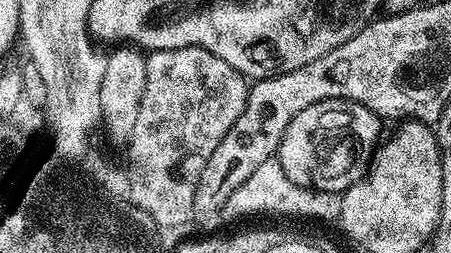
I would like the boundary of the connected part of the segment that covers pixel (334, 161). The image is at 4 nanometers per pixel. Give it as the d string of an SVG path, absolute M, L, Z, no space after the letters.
M323 100L314 106L306 106L306 110L302 110L302 114L298 114L294 122L290 122L290 126L286 126L286 134L282 134L278 153L281 168L287 178L298 186L312 188L314 191L334 191L342 194L368 175L368 165L372 163L372 157L376 155L382 140L380 127L380 117L366 110L366 106L358 106L358 102Z

